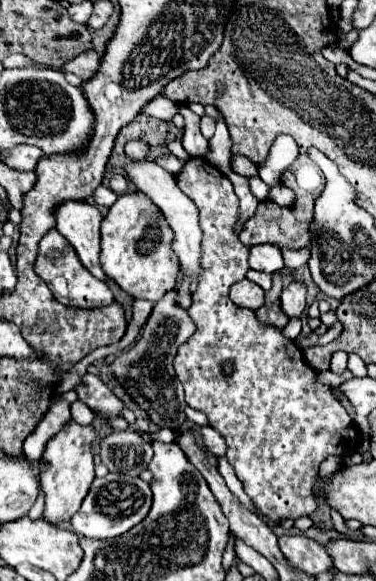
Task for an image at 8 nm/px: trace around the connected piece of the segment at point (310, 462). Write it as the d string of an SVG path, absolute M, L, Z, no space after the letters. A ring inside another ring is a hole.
M191 158L183 170L175 176L177 186L199 208L199 224L203 230L201 240L201 280L189 306L197 332L179 346L175 356L175 374L185 388L185 402L203 412L209 418L209 426L217 430L227 442L225 458L233 466L237 478L243 482L245 492L251 496L259 512L271 520L311 516L317 512L319 498L315 486L319 482L319 466L329 456L345 456L359 448L359 432L353 426L353 418L337 398L333 386L321 384L317 372L305 364L303 350L289 340L283 330L269 324L259 324L257 316L249 308L241 308L229 300L230 287L245 278L249 248L233 234L233 226L239 214L239 200L233 192L233 184L203 158ZM231 362L233 372L225 376L223 364Z

